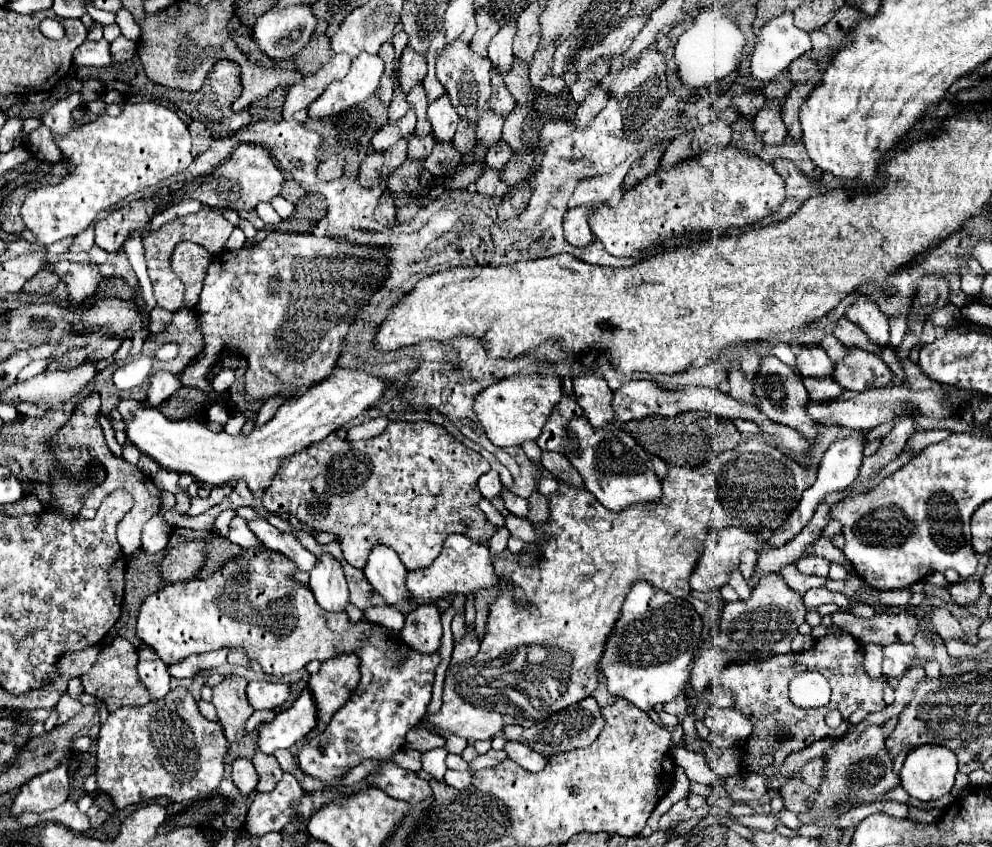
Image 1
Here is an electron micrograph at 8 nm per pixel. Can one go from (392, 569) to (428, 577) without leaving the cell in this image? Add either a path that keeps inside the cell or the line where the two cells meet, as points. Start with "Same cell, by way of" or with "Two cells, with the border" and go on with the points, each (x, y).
Two cells, with the border (408, 572), (406, 585), (409, 587), (410, 593), (413, 595), (414, 599), (424, 600)

